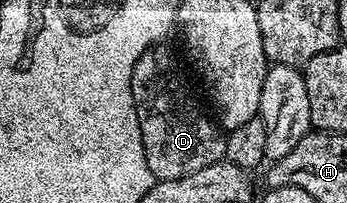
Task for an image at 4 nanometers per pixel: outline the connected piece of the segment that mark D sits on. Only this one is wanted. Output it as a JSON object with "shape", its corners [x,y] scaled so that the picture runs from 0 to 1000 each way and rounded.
{"shape":[[[458,217],[412,256],[383,340],[375,429],[395,532],[418,788],[452,892],[516,882],[648,783],[654,700],[625,606],[582,552],[519,355],[501,266]]]}

